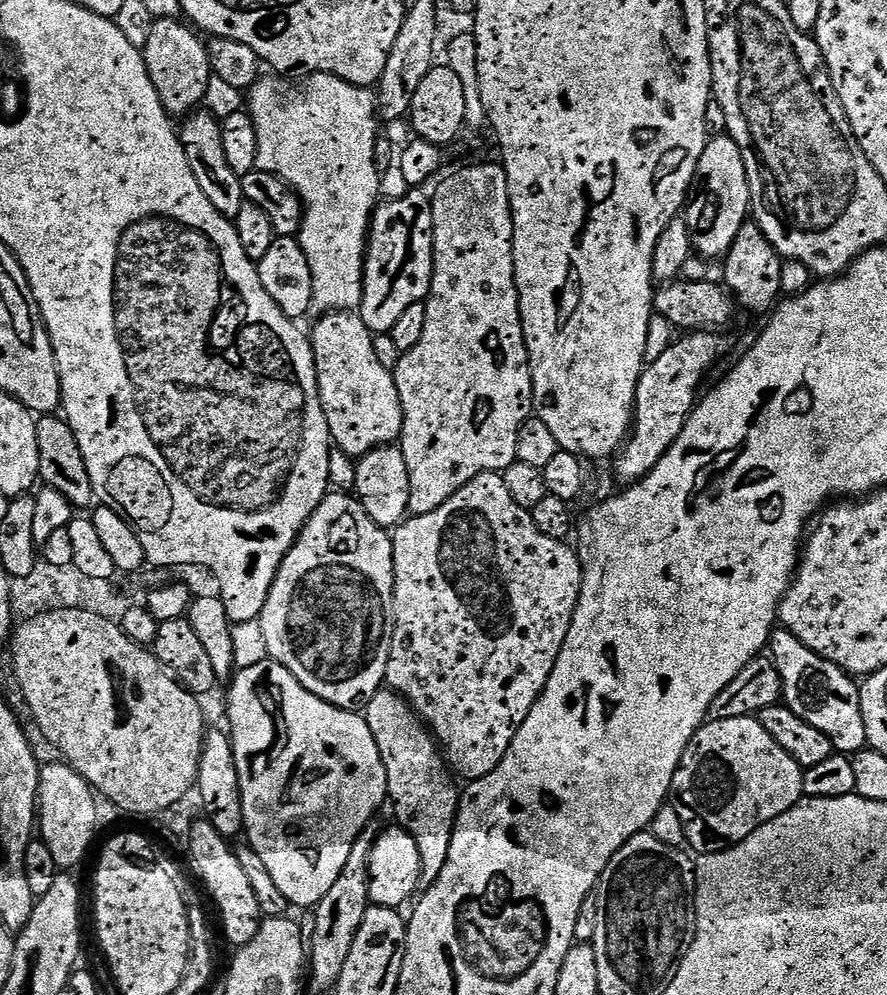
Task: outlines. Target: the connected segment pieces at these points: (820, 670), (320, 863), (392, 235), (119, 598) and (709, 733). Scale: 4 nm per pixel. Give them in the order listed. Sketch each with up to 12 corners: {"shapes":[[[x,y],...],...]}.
{"shapes":[[[783,626],[771,655],[837,753],[868,748],[861,685]],[[277,660],[228,724],[250,843],[289,905],[338,882],[388,775],[363,715]],[[424,190],[374,213],[358,315],[373,334],[427,301],[436,226]],[[37,561],[13,581],[12,612],[60,607],[123,621],[132,600],[112,580]],[[755,715],[709,719],[672,792],[697,853],[805,799]]]}

